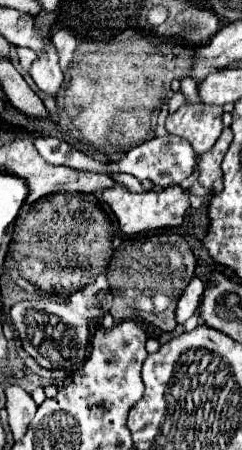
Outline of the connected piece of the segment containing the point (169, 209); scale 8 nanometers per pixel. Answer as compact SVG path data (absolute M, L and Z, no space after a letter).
M116 185L112 189L106 189L102 197L118 217L121 232L125 237L143 234L152 229L162 229L162 227L176 227L182 223L184 213L190 207L190 201L182 193L182 187L168 187L162 193L132 193L126 191L126 187Z

